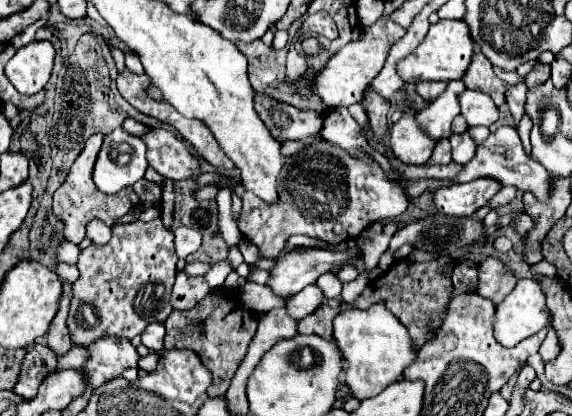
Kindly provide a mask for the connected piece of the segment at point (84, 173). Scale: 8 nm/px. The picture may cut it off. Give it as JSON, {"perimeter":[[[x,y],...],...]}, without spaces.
{"perimeter":[[[98,132],[94,136],[88,138],[84,150],[80,152],[80,156],[76,158],[76,162],[72,164],[70,172],[68,172],[68,178],[66,182],[54,192],[54,204],[52,204],[52,210],[56,212],[56,216],[60,216],[60,220],[64,220],[66,224],[66,230],[64,230],[64,236],[78,244],[82,242],[82,238],[86,236],[86,224],[94,218],[100,218],[102,222],[106,222],[108,226],[114,226],[124,214],[128,214],[134,206],[140,204],[136,192],[132,188],[128,188],[128,196],[108,196],[108,194],[102,194],[94,180],[92,180],[92,168],[94,168],[94,162],[96,162],[96,156],[100,152],[100,146],[102,146],[102,140],[104,140],[104,132]]]}

